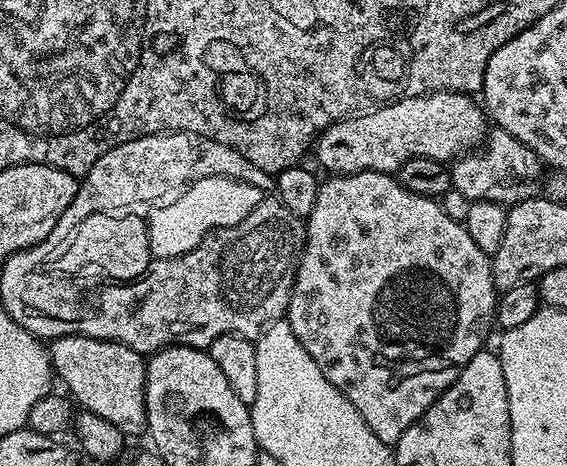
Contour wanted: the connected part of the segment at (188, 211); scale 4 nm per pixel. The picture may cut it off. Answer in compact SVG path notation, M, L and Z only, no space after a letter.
M229 177L202 178L191 183L171 199L148 210L146 235L152 256L168 259L191 252L209 232L239 224L264 198L264 191L257 186Z

